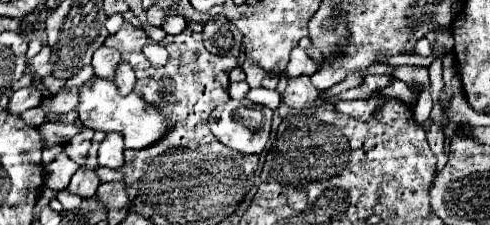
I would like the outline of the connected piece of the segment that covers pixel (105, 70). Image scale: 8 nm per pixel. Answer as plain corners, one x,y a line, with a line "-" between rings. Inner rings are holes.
105,45
99,47
93,55
93,69
95,69
95,75
101,77
101,79
109,79
113,81
115,79
115,71
117,71
117,65
121,63
121,55
117,49
107,49

